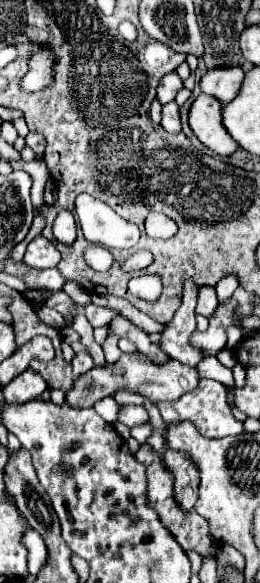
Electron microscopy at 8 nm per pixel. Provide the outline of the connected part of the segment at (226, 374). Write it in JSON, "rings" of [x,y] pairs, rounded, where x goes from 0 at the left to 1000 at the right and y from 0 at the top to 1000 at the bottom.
{"rings":[[[815,611],[777,614],[777,617],[769,617],[769,624],[754,628],[754,635],[762,635],[762,645],[769,645],[769,648],[823,648],[823,652],[854,655],[854,659],[869,662],[869,669],[877,669],[877,672],[892,672],[892,669],[900,669],[892,635],[862,631],[862,628],[838,621],[838,614],[815,614]]]}

